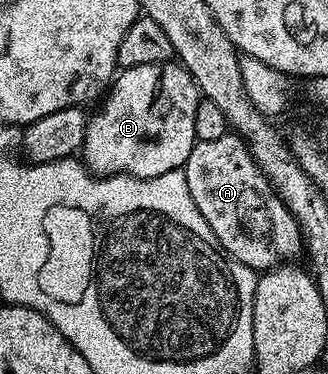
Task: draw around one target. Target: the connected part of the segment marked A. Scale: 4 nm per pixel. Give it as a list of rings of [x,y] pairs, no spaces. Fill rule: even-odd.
[[[229,132],[224,139],[195,140],[184,168],[192,203],[200,207],[200,215],[227,253],[255,271],[271,268],[270,257],[293,258],[294,244],[300,241],[298,224],[274,194],[270,180],[258,170],[241,137]]]

